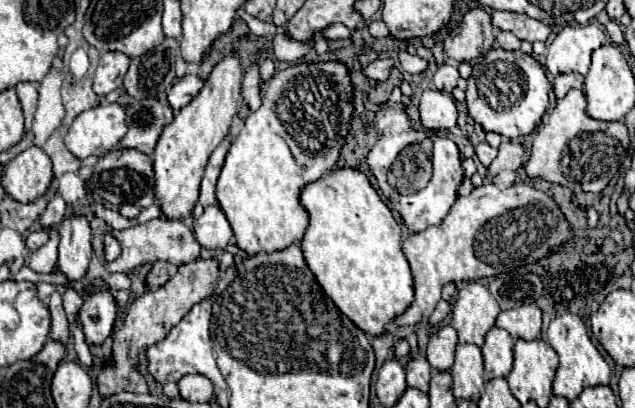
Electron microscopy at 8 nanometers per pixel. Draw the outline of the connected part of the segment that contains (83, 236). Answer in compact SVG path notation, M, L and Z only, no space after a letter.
M70 216L62 220L58 230L60 230L58 268L70 280L82 280L92 260L90 222L86 216Z

